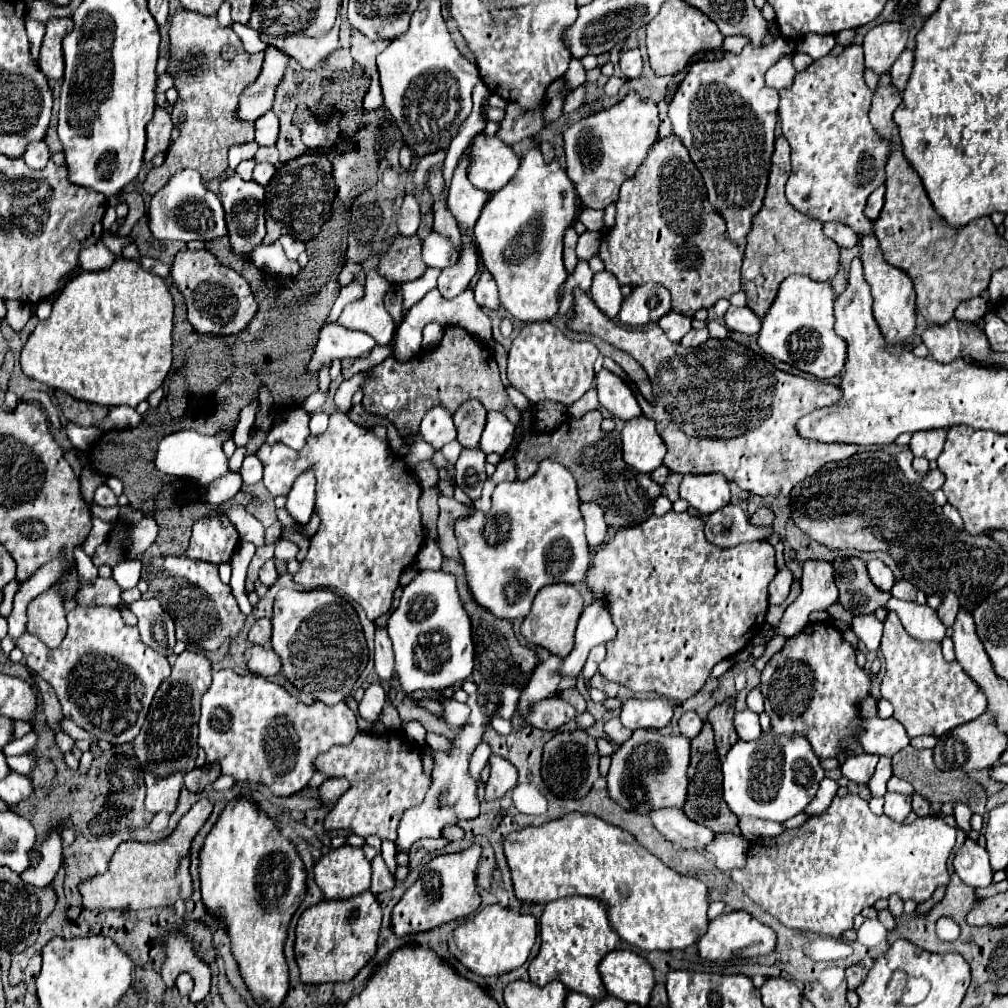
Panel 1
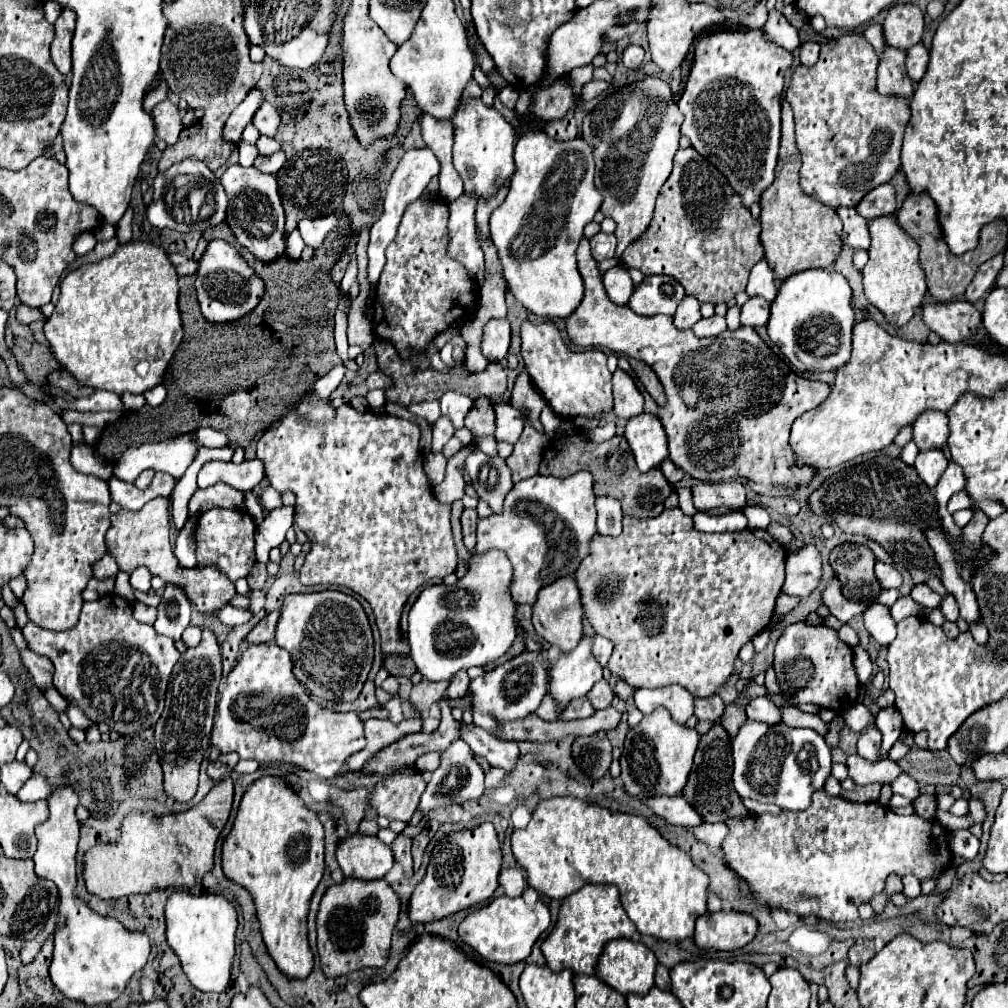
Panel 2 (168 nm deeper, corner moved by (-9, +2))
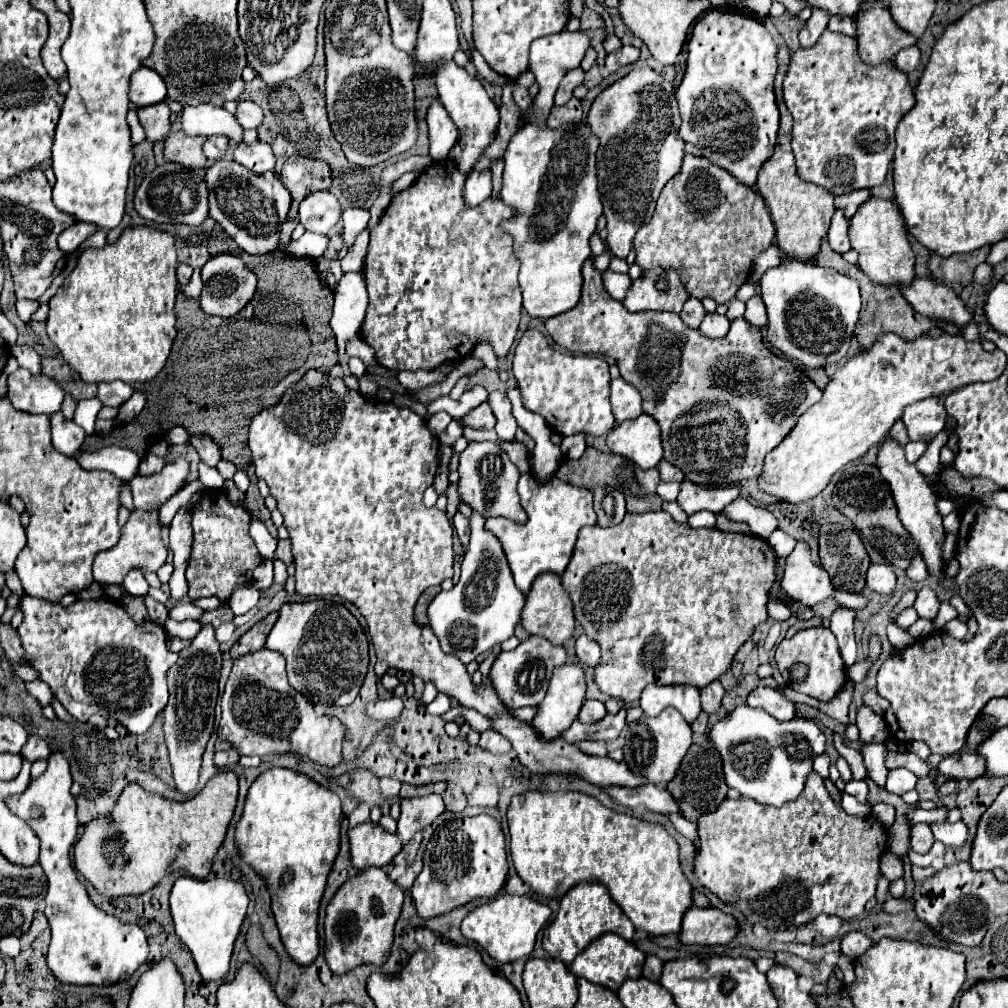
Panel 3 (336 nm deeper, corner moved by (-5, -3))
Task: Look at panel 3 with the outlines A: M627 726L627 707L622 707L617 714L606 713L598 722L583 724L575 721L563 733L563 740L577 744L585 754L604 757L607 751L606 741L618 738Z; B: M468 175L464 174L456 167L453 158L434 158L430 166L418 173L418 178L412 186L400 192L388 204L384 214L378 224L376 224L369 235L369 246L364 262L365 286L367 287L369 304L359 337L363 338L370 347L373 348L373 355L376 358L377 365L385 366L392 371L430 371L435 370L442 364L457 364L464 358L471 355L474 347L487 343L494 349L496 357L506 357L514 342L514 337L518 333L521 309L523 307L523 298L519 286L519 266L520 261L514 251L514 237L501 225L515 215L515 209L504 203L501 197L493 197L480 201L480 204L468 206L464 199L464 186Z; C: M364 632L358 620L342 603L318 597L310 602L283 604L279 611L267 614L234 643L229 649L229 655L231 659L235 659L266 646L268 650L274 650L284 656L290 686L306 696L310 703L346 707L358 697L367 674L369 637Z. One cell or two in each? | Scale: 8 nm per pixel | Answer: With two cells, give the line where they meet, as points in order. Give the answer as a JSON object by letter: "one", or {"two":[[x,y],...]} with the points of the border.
{"A":{"two":[[605,741],[580,740],[576,743]]},"B":"one","C":{"two":[[279,611],[266,636],[265,645]]}}

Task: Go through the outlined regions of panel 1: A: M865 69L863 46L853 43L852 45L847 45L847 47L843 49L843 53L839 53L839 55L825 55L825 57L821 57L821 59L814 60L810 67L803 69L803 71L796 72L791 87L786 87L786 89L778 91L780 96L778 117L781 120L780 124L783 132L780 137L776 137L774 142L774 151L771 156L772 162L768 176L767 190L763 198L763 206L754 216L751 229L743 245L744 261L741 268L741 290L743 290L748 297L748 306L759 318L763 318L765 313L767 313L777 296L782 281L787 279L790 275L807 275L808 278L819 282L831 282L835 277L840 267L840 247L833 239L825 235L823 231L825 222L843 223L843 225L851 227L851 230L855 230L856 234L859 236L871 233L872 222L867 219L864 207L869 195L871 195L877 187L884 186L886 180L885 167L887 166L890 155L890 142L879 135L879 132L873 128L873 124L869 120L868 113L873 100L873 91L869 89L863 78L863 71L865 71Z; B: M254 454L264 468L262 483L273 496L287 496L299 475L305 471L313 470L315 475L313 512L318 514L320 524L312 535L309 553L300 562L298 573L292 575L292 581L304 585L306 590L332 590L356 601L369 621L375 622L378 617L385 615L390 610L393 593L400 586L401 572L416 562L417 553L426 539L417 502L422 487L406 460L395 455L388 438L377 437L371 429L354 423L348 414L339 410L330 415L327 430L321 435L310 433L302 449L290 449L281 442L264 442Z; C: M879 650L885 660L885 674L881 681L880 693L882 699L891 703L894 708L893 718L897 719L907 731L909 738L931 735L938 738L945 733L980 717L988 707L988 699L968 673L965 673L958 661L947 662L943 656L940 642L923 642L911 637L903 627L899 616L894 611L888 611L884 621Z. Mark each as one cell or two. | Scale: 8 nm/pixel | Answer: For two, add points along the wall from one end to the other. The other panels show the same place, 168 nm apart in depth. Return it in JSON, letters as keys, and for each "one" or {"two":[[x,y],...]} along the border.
{"A":{"two":[[782,134],[789,146],[791,163],[784,185],[785,198],[797,210],[823,224]]},"B":"one","C":"one"}

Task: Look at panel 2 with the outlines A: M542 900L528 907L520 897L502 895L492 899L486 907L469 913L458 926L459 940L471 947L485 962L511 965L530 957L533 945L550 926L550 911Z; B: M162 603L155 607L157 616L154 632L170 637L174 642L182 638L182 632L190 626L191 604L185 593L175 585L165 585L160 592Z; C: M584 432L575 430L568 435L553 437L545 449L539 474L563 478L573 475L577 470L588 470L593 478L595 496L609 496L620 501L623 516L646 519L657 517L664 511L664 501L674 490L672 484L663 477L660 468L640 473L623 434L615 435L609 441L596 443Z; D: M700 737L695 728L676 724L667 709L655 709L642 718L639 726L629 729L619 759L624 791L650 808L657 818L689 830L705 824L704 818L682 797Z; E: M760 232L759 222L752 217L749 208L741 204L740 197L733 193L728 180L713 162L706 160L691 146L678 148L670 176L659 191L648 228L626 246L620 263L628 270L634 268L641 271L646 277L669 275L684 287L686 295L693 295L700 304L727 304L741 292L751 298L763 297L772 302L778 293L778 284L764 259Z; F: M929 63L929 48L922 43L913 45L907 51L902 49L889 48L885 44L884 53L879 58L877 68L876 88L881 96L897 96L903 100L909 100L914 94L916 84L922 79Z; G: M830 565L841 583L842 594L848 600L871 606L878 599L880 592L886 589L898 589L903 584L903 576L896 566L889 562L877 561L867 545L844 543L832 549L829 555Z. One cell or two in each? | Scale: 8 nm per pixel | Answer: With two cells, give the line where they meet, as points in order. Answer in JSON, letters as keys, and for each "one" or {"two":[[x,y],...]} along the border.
{"A":"one","B":"one","C":"one","D":{"two":[[681,794],[652,796],[646,801],[646,804]]},"E":{"two":[[763,258],[751,269],[745,291]]},"F":{"two":[[906,51],[904,71],[915,85]]},"G":{"two":[[876,559],[874,574],[882,589]]}}

